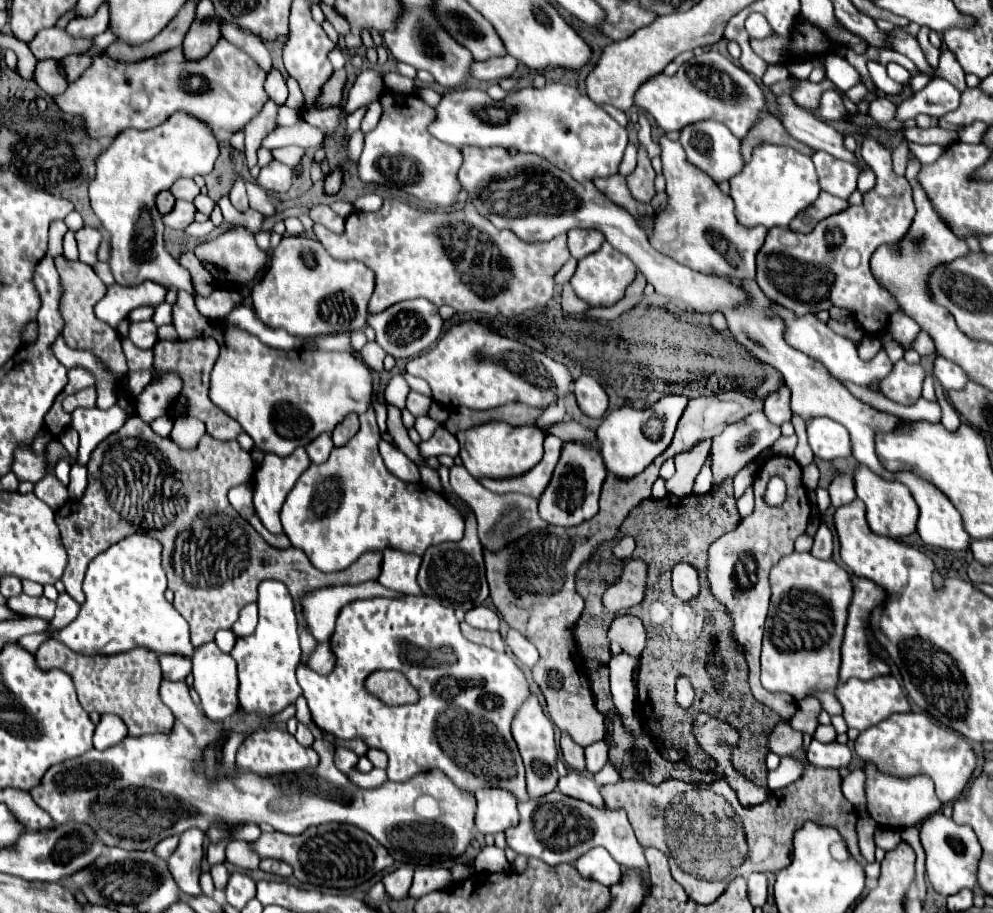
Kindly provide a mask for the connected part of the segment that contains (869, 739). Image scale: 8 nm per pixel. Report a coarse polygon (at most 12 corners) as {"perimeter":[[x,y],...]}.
{"perimeter":[[894,713],[854,751],[892,775],[928,775],[956,801],[970,743],[926,713]]}

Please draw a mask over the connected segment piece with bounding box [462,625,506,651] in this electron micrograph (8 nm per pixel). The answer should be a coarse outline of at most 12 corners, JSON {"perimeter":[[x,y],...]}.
{"perimeter":[[462,625],[466,639],[504,651],[506,643],[498,631],[480,631]]}

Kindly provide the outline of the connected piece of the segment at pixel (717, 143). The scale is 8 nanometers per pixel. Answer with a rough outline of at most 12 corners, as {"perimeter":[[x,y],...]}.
{"perimeter":[[706,119],[680,131],[688,161],[714,181],[744,167],[740,139]]}

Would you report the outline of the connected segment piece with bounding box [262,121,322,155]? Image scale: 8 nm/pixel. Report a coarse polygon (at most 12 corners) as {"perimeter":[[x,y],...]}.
{"perimeter":[[300,121],[274,129],[262,147],[322,147],[322,133]]}

